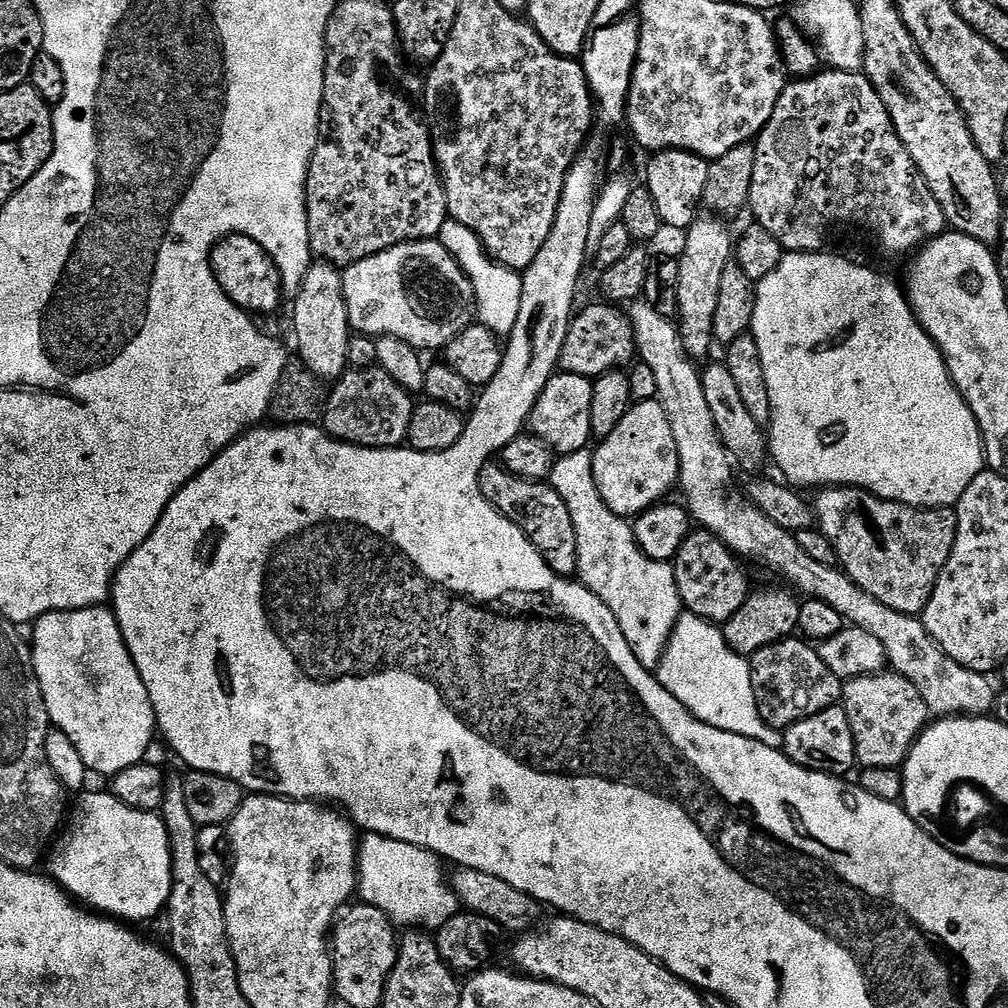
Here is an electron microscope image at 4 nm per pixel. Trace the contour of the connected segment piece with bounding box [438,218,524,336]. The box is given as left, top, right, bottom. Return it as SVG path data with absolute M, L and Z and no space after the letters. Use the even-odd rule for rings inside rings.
M449 218L442 226L438 237L440 245L458 262L458 266L470 278L476 295L476 316L479 323L497 335L504 336L514 330L514 322L518 322L518 306L522 306L523 275L515 268L498 264L489 256L484 243L470 230L470 226L462 226L462 222Z

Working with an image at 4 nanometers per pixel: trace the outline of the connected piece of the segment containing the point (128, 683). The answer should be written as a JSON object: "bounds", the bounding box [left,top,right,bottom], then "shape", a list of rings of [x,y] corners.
{"bounds":[30,606,157,778],"shape":[[[108,606],[48,612],[39,616],[31,625],[30,647],[32,665],[46,702],[49,721],[74,742],[82,762],[89,773],[105,778],[117,776],[122,770],[141,763],[157,735],[154,706],[150,706],[150,694],[146,694],[146,682],[138,674],[138,666],[124,644],[122,630],[116,621],[116,613]]]}

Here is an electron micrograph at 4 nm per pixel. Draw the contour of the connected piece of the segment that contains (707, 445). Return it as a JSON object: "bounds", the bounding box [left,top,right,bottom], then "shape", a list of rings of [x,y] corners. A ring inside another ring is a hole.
{"bounds":[626,302,997,717],"shape":[[[636,302],[629,308],[632,309],[627,309],[626,315],[634,330],[636,356],[639,363],[650,366],[650,371],[655,375],[658,381],[656,399],[666,410],[666,418],[670,418],[670,430],[674,430],[680,463],[678,484],[681,489],[684,487],[691,519],[695,523],[697,520],[700,523],[697,525],[703,531],[714,533],[737,556],[774,568],[789,580],[787,583],[797,593],[829,603],[843,616],[845,623],[869,631],[886,650],[891,671],[900,672],[907,680],[914,682],[914,686],[918,686],[918,694],[922,694],[922,702],[926,702],[933,717],[957,714],[988,716],[995,709],[997,689],[992,688],[988,681],[991,679],[985,673],[954,662],[954,658],[950,658],[950,654],[946,654],[930,638],[919,617],[890,610],[872,595],[866,594],[845,575],[843,569],[814,562],[814,558],[810,558],[810,554],[798,546],[793,533],[782,530],[778,522],[770,522],[770,518],[766,518],[766,514],[762,514],[762,510],[758,510],[758,506],[754,506],[743,491],[736,492],[732,485],[733,461],[720,441],[718,426],[714,426],[714,414],[710,414],[710,405],[702,390],[701,369],[686,354],[679,327],[669,317],[658,314],[658,310],[647,302]]]}

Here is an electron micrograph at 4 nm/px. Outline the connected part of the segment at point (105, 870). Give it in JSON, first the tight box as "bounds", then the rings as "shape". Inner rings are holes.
{"bounds":[51,791,172,922],"shape":[[[81,791],[75,797],[76,805],[73,808],[71,805],[70,815],[66,820],[64,840],[57,839],[51,849],[52,879],[73,900],[103,915],[121,922],[154,919],[159,912],[161,915],[167,909],[172,889],[172,851],[163,819],[157,813],[134,810],[126,806],[117,796],[113,796],[111,791],[88,791]]]}

